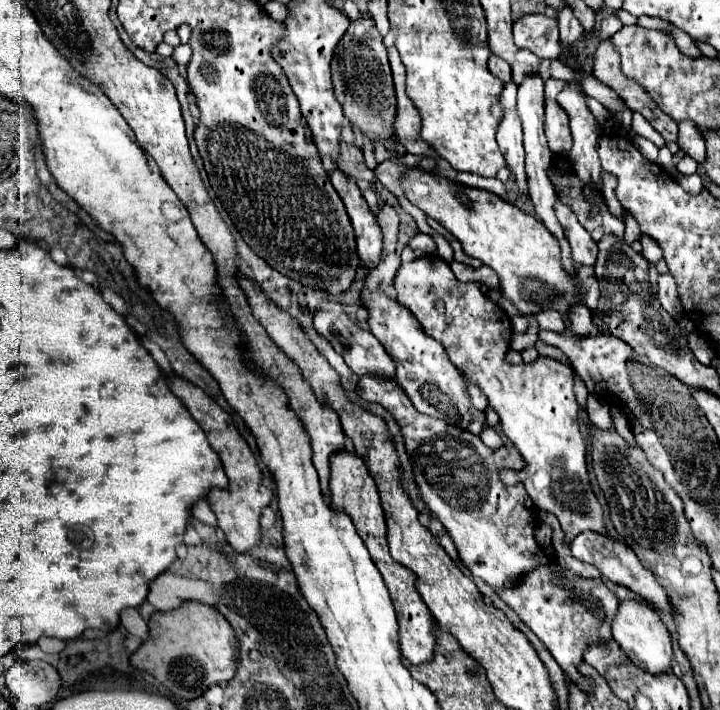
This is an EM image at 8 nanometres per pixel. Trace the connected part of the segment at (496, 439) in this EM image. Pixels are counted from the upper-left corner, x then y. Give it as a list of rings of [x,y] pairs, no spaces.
[[[484,427],[482,429],[482,435],[480,435],[480,439],[482,439],[482,443],[484,445],[488,445],[488,447],[500,447],[502,445],[502,439],[500,439],[500,435],[492,429],[492,427]]]

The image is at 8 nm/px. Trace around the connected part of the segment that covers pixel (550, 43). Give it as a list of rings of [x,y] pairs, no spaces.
[[[524,15],[514,21],[514,43],[516,47],[528,49],[540,59],[554,59],[560,55],[558,25],[546,15]]]

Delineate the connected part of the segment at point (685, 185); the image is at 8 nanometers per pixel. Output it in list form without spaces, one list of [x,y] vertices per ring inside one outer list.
[[[696,173],[694,175],[688,175],[688,177],[686,175],[676,175],[676,181],[688,193],[700,193],[702,191],[702,181],[700,181],[700,177]]]

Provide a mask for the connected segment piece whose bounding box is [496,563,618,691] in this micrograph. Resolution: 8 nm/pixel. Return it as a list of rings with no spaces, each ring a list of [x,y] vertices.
[[[556,563],[540,565],[526,575],[512,589],[498,589],[498,597],[508,603],[518,617],[536,633],[536,637],[548,647],[552,657],[558,661],[562,671],[574,679],[584,691],[592,689],[592,681],[578,675],[576,665],[582,663],[582,651],[588,643],[606,641],[612,637],[610,625],[618,609],[616,595],[604,585],[602,579],[584,579],[562,569]]]

